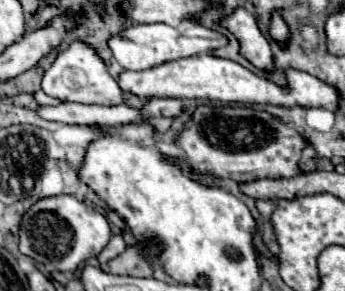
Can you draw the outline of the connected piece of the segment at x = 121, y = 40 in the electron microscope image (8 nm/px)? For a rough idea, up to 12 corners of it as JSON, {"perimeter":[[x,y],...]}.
{"perimeter":[[196,20],[132,24],[108,46],[126,70],[204,54],[228,40]]}

